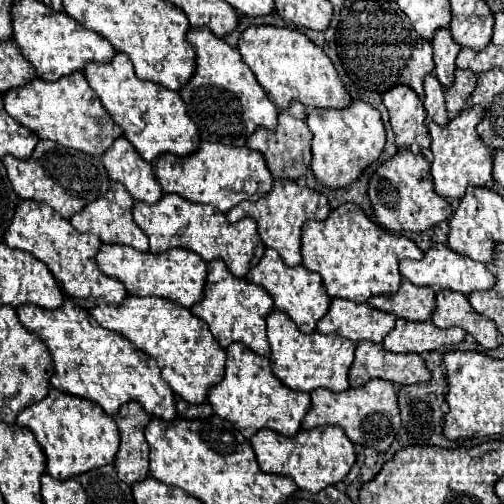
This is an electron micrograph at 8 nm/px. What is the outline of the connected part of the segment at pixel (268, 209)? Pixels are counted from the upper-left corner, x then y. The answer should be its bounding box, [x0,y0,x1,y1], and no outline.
[226,180,330,266]

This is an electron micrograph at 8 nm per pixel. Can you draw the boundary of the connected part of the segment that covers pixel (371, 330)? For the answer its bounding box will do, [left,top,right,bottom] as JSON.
[318,298,396,344]

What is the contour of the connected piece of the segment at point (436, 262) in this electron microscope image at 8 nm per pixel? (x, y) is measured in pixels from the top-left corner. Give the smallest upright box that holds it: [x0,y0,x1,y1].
[400,246,496,294]

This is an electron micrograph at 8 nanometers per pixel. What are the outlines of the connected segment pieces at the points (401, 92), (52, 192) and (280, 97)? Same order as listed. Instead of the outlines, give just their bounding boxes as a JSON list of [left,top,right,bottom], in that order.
[[382,86,430,148],[4,140,110,220],[240,26,352,110]]

